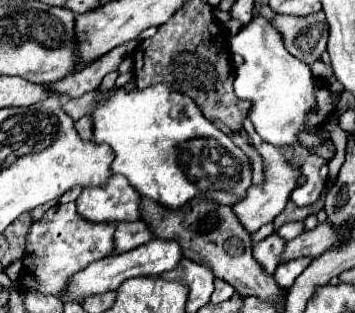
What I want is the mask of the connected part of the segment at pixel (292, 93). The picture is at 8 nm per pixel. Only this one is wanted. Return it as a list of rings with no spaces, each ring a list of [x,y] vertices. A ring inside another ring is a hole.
[[[254,17],[236,37],[230,39],[230,51],[244,57],[244,65],[234,71],[234,91],[238,99],[250,103],[248,117],[252,119],[256,133],[262,137],[262,141],[274,147],[284,147],[286,161],[300,169],[300,173],[308,179],[306,185],[296,189],[290,199],[300,207],[316,203],[328,179],[328,161],[300,145],[298,135],[320,127],[328,119],[328,115],[336,109],[336,95],[314,75],[310,75],[310,67],[306,63],[294,59],[284,49],[280,33],[262,17]]]

